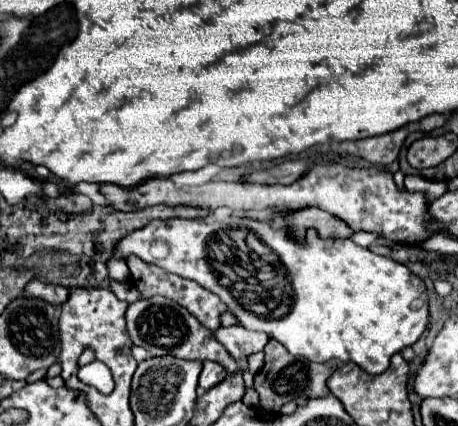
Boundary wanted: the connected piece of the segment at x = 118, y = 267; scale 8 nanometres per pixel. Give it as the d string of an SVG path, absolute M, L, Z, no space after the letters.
M110 258L108 260L108 272L110 272L110 280L116 280L116 282L124 282L128 280L128 266L122 258Z

